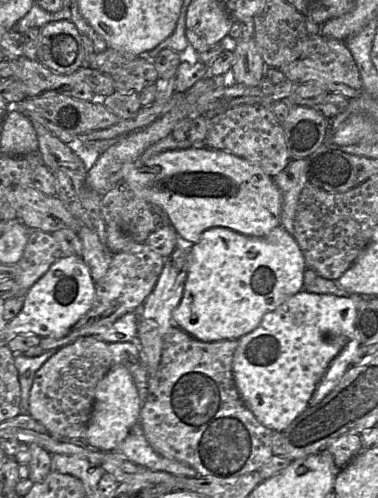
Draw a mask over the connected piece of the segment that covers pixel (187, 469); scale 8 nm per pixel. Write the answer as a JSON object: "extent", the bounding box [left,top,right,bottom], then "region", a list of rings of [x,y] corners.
{"extent":[112,421,198,478],"region":[[[139,421],[130,429],[125,440],[112,452],[118,452],[132,463],[151,470],[163,471],[187,478],[198,476],[196,470],[189,465],[167,459],[156,453],[148,443]]]}

